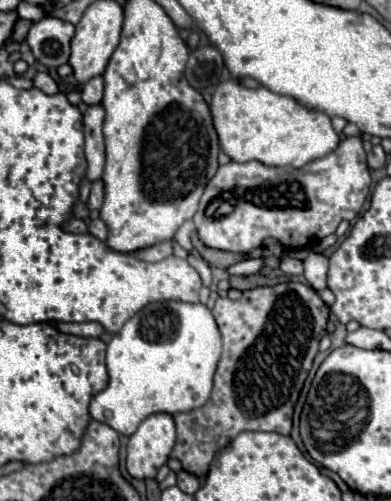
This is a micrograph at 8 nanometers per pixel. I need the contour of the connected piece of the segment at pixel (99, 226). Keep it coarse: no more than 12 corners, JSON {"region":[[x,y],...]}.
{"region":[[102,219],[90,221],[94,237],[106,241],[108,227]]}

